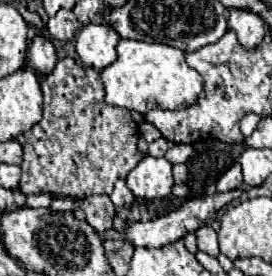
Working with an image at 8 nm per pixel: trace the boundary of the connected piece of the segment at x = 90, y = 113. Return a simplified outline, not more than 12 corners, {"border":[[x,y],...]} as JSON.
{"border":[[65,57],[41,79],[21,193],[109,195],[137,123]]}

